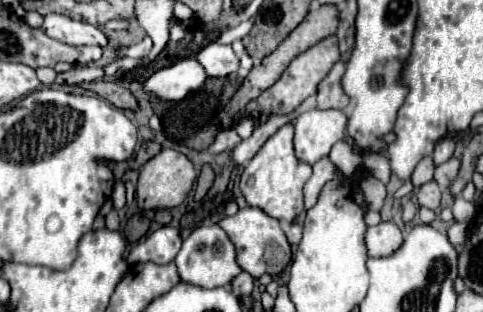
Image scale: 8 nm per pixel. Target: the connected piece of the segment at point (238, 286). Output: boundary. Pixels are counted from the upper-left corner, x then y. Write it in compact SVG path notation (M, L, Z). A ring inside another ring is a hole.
M242 271L238 277L234 277L230 287L232 287L234 295L250 295L254 289L254 279L246 271Z

